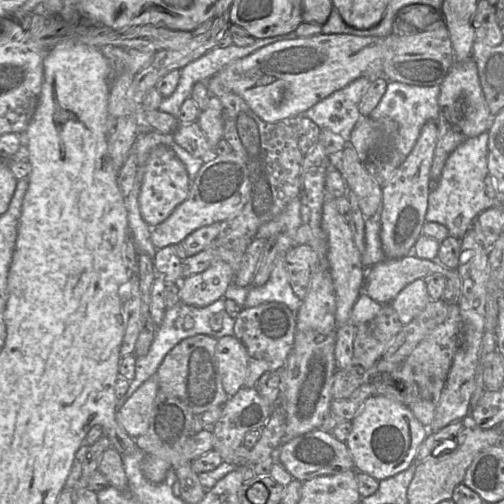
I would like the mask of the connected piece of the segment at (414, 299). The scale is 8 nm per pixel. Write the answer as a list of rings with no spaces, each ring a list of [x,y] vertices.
[[[417,279],[405,286],[389,303],[403,325],[423,311],[430,301],[424,279]]]

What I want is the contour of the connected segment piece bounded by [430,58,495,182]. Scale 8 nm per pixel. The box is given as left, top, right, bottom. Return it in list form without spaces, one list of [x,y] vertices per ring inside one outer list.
[[[472,58],[463,62],[454,62],[440,87],[437,119],[438,140],[430,170],[433,182],[439,180],[449,155],[467,139],[488,132],[495,116],[491,114],[486,103],[477,65]]]

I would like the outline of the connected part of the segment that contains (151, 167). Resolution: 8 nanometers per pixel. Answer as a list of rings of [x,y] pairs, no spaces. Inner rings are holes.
[[[165,145],[156,146],[149,154],[139,195],[140,213],[144,221],[155,227],[165,221],[188,196],[191,180],[183,162]]]

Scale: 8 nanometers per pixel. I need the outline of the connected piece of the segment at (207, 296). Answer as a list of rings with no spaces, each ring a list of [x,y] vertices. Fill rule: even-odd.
[[[215,261],[203,272],[183,279],[179,284],[179,297],[188,305],[208,306],[223,297],[234,276],[229,264]]]

